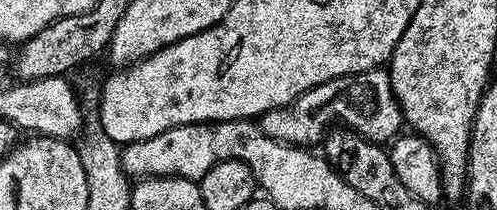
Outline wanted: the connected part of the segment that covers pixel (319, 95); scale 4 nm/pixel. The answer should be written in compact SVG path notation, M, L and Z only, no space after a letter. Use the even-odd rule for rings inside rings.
M373 67L371 71L324 81L288 105L268 109L260 116L260 126L265 135L291 147L307 149L313 148L313 143L321 144L335 125L345 125L365 139L373 139L380 144L393 140L403 130L402 110L394 96L389 70Z

